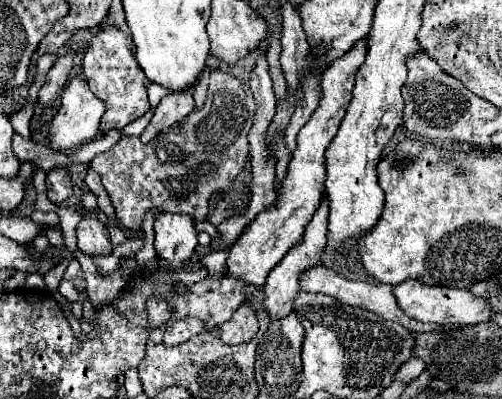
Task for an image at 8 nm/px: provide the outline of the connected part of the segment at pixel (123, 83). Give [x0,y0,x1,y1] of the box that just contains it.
[82,27,148,135]

